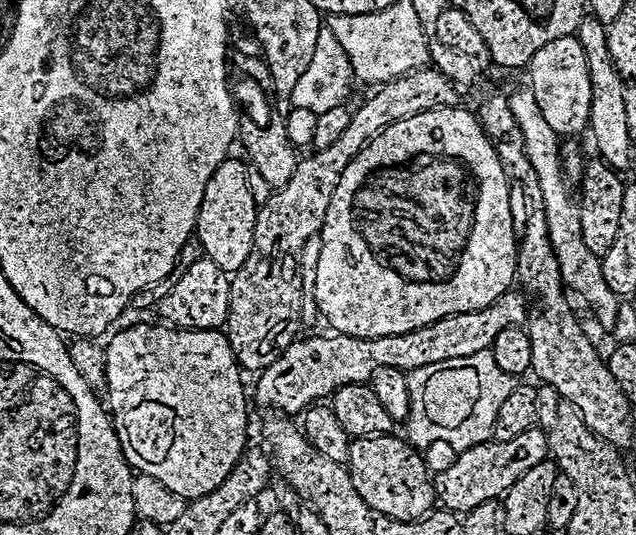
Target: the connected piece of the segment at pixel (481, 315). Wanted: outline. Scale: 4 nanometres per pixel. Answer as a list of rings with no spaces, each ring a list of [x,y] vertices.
[[[511,288],[484,308],[444,316],[412,332],[379,338],[357,338],[340,333],[330,336],[334,338],[302,336],[279,358],[272,360],[272,364],[260,371],[254,390],[252,386],[252,398],[260,405],[267,406],[270,412],[277,412],[282,416],[298,416],[309,406],[329,399],[342,386],[369,383],[370,377],[378,368],[400,368],[409,372],[428,364],[440,364],[444,360],[456,360],[460,356],[476,356],[476,352],[487,352],[496,336],[500,336],[500,332],[513,326],[522,326],[527,318],[527,295]]]

